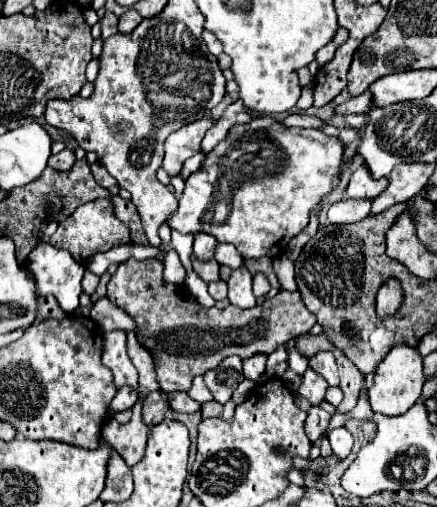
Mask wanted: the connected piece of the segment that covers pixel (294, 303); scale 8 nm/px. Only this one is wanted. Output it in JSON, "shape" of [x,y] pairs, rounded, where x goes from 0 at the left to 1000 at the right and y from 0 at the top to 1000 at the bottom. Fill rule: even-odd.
{"shape":[[[357,509],[279,517],[247,556],[247,588],[307,627],[320,679],[362,702],[357,738],[375,773],[426,773],[444,742],[467,742],[476,730],[490,730],[517,702],[540,698],[563,710],[581,698],[618,698],[641,679],[705,655],[723,639],[723,627],[691,604],[686,576],[659,572],[641,572],[622,592],[572,611],[549,611],[531,600],[513,611],[471,611],[426,564],[375,552],[371,521]],[[375,659],[384,659],[384,675],[357,675]]]}

